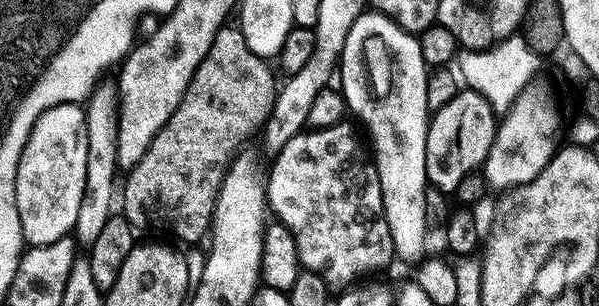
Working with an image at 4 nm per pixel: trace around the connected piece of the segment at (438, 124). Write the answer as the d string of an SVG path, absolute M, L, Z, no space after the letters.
M463 88L444 107L433 110L426 127L426 180L433 188L450 195L465 176L482 167L492 147L496 114L475 89Z

